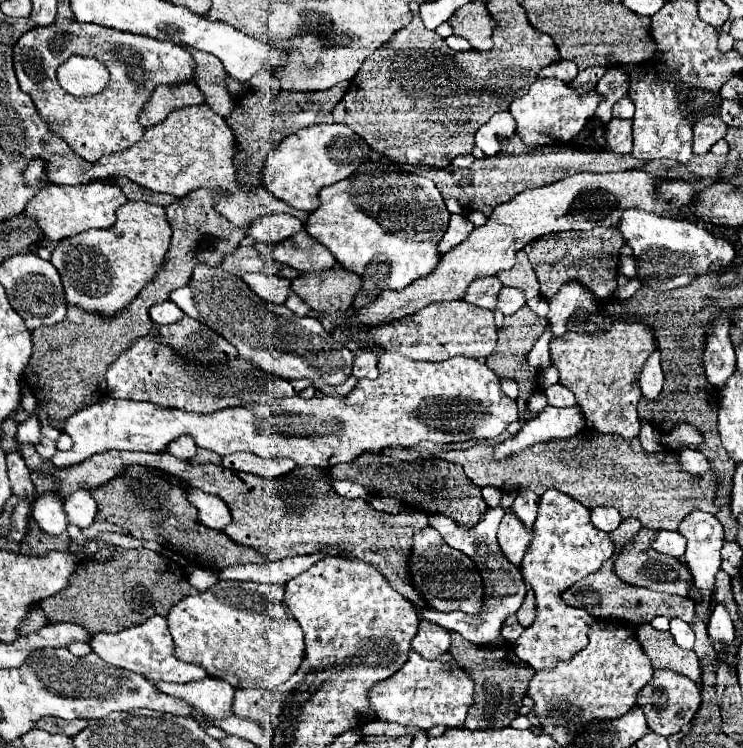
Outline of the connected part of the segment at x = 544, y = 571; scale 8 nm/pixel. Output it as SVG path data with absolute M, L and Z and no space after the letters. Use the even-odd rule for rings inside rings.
M546 491L542 495L534 523L534 539L528 553L524 555L520 569L524 581L534 589L538 605L536 621L514 643L514 651L524 663L534 667L536 671L548 671L554 669L560 661L572 659L580 649L584 649L584 645L588 645L588 627L598 619L582 608L566 605L560 595L576 581L584 579L590 573L596 573L612 555L614 543L608 533L592 525L588 507L564 495L562 491Z

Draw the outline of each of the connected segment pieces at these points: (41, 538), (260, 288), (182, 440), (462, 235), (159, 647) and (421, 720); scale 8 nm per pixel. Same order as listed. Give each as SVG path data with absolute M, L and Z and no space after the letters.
M30 515L30 519L28 519L28 533L26 533L26 537L24 537L24 541L20 543L20 553L22 555L46 555L46 553L50 553L50 551L64 551L64 549L68 549L68 543L70 543L70 537L68 537L68 533L64 531L60 537L48 537L46 533L40 533L40 527L36 525L36 521L32 519L32 515Z
M246 273L242 277L248 287L258 293L262 299L270 301L270 303L284 303L288 299L288 295L292 293L290 289L290 281L276 277L276 275L260 275L260 273Z
M178 437L176 441L172 441L172 445L168 445L166 451L172 453L174 457L178 457L178 459L188 461L196 453L196 443L192 441L192 437Z
M452 215L448 231L446 231L446 235L444 235L444 239L440 241L440 247L438 247L440 253L448 253L452 247L462 243L472 233L472 229L474 229L474 225L464 215Z
M150 617L148 621L140 623L140 625L132 625L124 631L118 633L98 633L92 637L90 641L92 651L104 659L106 663L114 665L114 667L122 667L134 673L144 675L150 681L170 681L170 683L192 683L192 681L200 681L206 679L208 673L204 671L202 665L192 665L192 663L184 663L174 655L174 641L172 635L168 631L168 625L164 621L164 617Z
M412 649L400 671L372 687L370 703L380 721L414 725L420 729L430 729L434 725L462 727L466 713L474 703L474 681L464 673L464 667L458 665L450 653L436 659L424 659Z

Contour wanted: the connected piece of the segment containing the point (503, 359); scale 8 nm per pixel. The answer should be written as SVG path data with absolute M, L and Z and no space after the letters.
M524 305L522 309L518 309L518 313L514 315L508 315L504 317L504 327L498 331L498 345L496 345L496 351L486 359L486 365L498 375L498 377L508 377L508 379L514 379L518 385L520 385L520 395L518 395L518 409L520 409L520 417L526 419L534 419L536 415L528 415L526 411L526 403L528 403L528 397L536 391L540 391L540 383L536 381L538 377L538 371L536 367L530 367L526 363L526 355L532 351L534 343L542 337L542 333L546 331L546 317L538 317L528 305Z

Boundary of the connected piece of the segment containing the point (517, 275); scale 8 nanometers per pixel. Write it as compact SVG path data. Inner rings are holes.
M520 251L516 255L516 265L508 271L500 271L496 275L500 279L502 285L508 285L508 287L516 287L516 289L522 289L526 293L526 299L532 299L532 297L538 297L540 293L540 285L538 285L538 279L536 279L536 273L526 257L524 251Z

